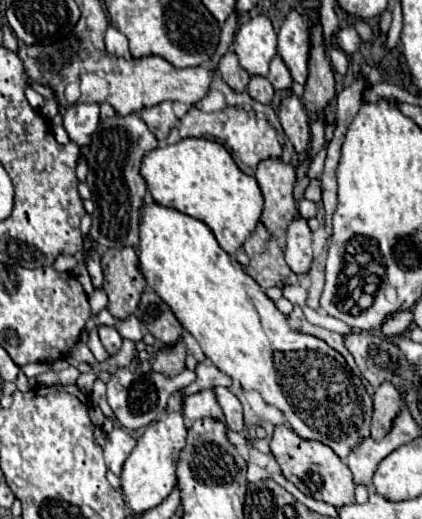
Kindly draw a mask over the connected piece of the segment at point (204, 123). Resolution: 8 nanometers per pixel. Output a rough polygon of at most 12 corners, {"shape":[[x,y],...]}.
{"shape":[[191,107],[181,137],[223,141],[239,169],[281,157],[277,131],[255,111]]}

